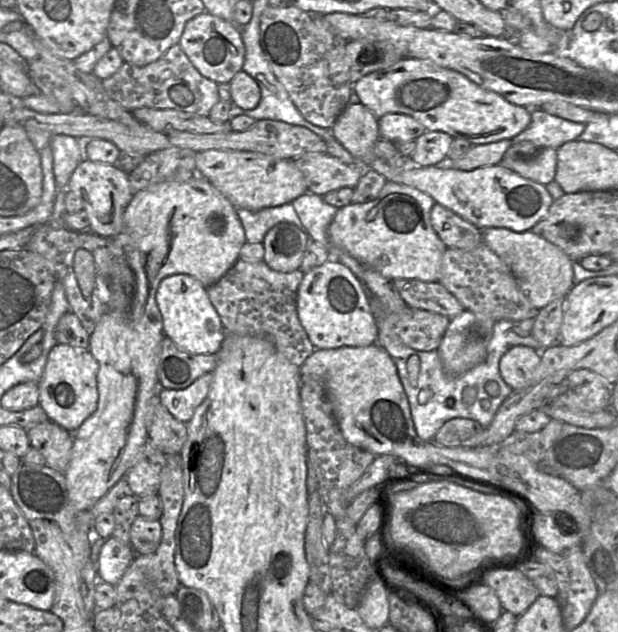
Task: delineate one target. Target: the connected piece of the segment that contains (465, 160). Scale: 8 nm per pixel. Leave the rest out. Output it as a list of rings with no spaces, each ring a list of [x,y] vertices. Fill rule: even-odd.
[[[503,139],[497,142],[472,145],[470,149],[457,160],[446,157],[437,164],[439,168],[452,168],[458,170],[473,170],[479,167],[500,164],[505,152],[512,144],[512,140]]]

